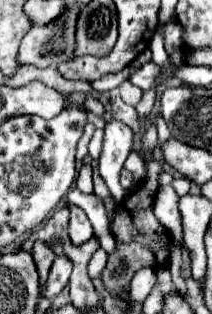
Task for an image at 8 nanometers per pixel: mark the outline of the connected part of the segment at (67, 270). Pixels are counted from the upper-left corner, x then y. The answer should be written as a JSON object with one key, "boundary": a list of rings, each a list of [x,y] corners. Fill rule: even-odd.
{"boundary":[[[56,257],[54,263],[52,263],[52,267],[50,267],[50,273],[48,273],[48,279],[46,279],[43,289],[43,295],[51,298],[60,294],[69,282],[70,273],[72,273],[70,259]]]}

